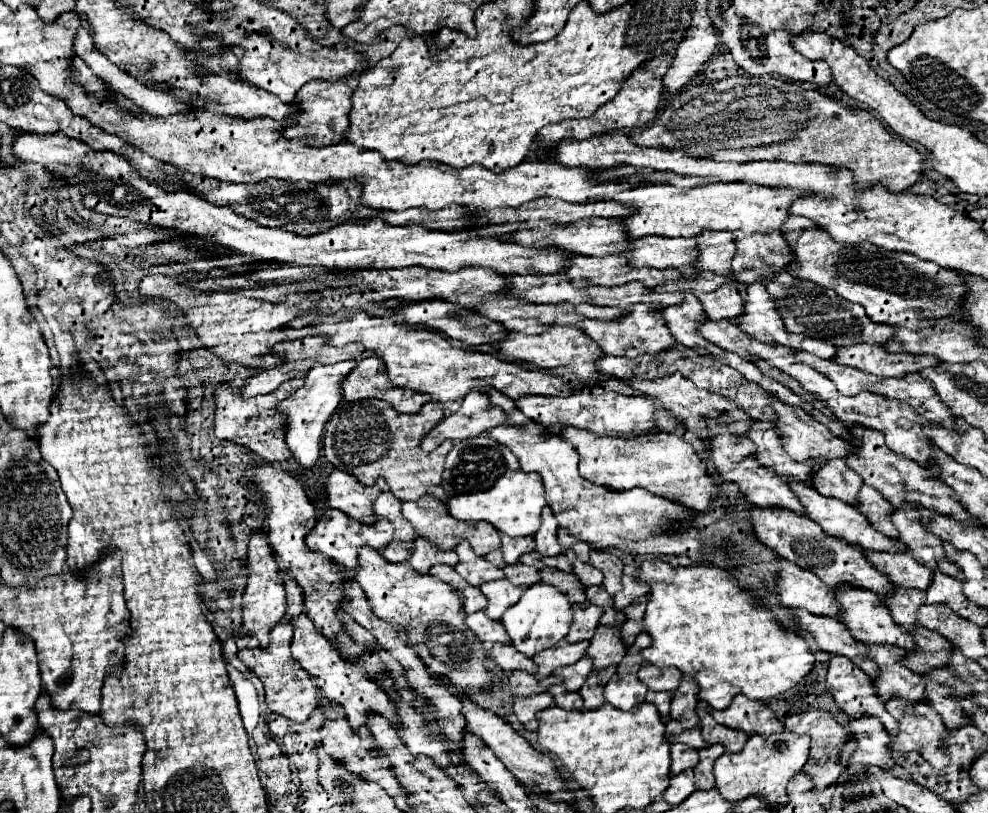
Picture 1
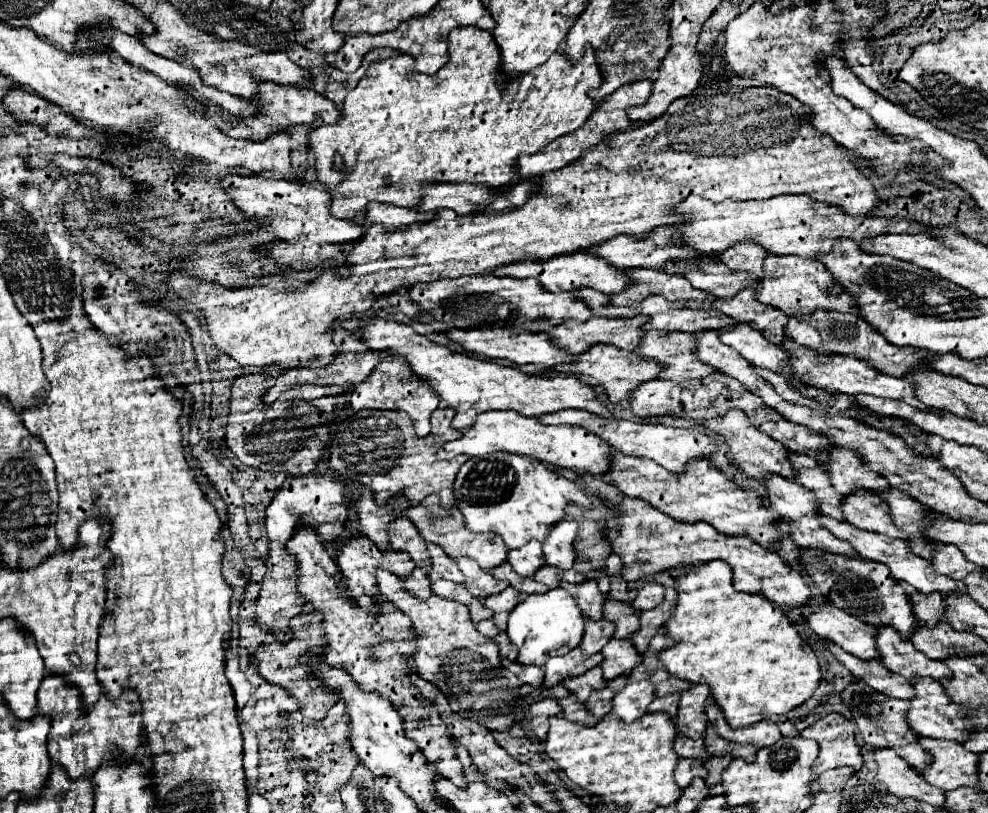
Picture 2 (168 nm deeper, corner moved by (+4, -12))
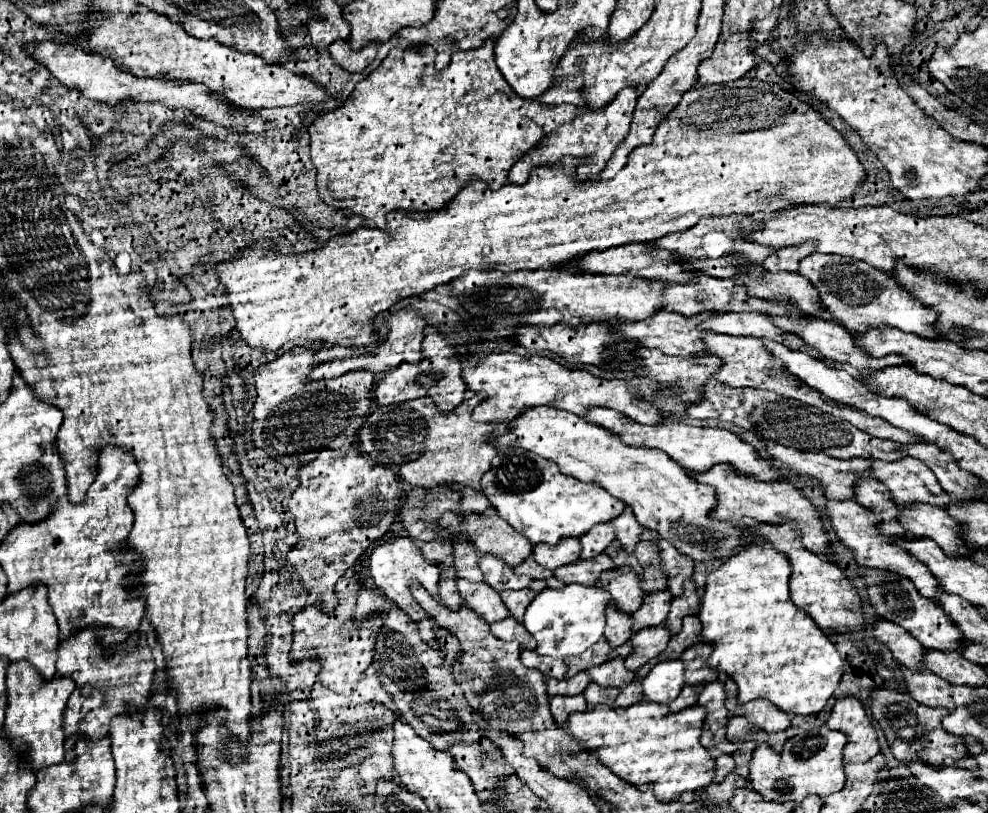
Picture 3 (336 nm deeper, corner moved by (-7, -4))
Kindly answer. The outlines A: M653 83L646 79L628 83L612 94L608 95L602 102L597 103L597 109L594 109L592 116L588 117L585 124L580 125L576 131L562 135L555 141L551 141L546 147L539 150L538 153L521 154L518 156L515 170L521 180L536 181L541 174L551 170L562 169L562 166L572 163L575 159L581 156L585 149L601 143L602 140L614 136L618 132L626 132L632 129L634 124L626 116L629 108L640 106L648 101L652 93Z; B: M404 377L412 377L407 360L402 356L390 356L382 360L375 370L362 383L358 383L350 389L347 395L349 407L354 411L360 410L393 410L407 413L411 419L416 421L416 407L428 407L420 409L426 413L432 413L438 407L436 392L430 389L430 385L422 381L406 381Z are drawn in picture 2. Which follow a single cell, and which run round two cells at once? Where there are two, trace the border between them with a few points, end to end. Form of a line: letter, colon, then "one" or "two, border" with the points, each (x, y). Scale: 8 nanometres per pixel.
A: one
B: one

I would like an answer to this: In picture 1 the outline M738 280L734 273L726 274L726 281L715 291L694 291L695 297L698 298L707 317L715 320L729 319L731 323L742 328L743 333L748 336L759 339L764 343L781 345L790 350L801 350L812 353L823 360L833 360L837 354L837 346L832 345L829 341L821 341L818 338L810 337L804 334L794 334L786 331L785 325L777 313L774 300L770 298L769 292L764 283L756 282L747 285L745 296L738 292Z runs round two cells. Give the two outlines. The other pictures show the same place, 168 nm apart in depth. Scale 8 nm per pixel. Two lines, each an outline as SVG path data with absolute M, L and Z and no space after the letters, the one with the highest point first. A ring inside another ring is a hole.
M734 273L726 274L726 281L715 291L694 291L707 317L715 320L733 320L743 313L743 295L738 292Z
M756 282L747 285L745 296L743 296L743 313L738 315L738 317L734 317L731 323L742 328L743 333L747 333L748 336L759 339L759 341L763 341L764 343L781 345L792 351L806 351L823 360L833 360L833 357L837 354L837 346L832 345L829 341L821 341L809 335L794 334L786 331L785 325L777 313L774 300L770 298L770 294L767 292L764 283Z

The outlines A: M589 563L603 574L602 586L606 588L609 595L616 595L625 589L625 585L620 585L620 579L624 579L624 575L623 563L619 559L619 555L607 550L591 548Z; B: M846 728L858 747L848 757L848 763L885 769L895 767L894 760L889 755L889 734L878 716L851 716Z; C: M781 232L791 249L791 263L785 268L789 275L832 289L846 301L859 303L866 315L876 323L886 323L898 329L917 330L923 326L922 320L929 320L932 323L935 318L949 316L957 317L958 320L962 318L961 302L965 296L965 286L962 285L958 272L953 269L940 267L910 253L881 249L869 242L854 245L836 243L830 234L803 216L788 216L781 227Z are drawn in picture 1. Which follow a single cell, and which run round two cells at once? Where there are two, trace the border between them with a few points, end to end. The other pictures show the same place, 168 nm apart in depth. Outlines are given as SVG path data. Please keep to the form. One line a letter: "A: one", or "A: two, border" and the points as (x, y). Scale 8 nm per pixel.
A: one
B: one
C: one

